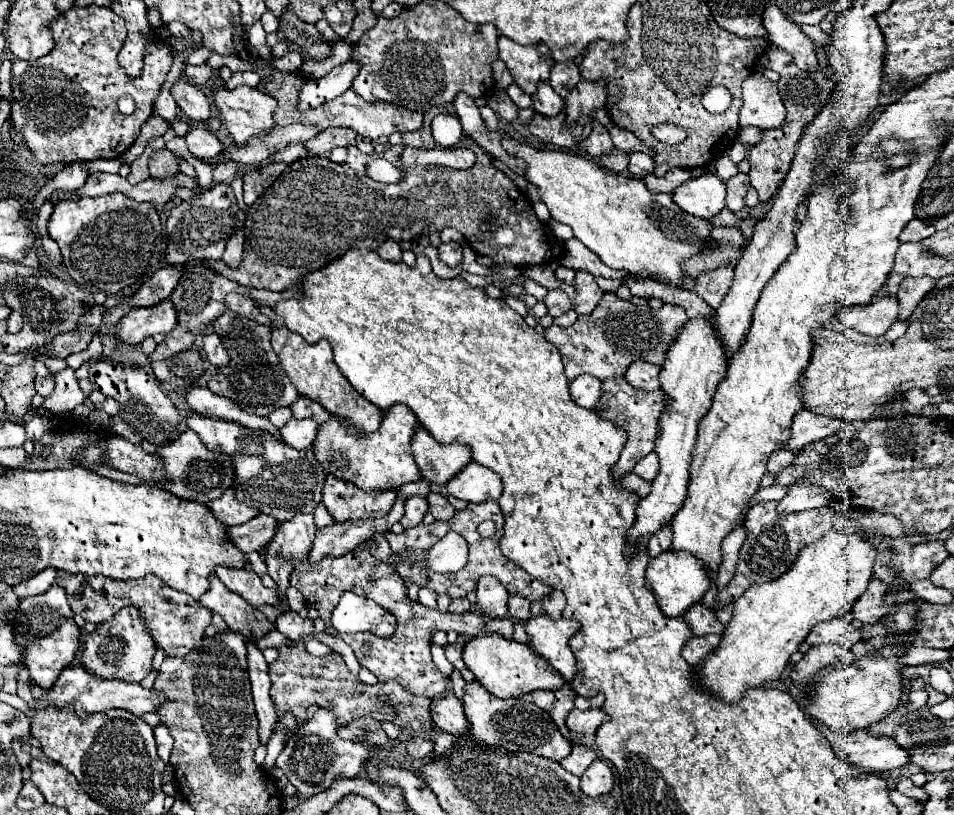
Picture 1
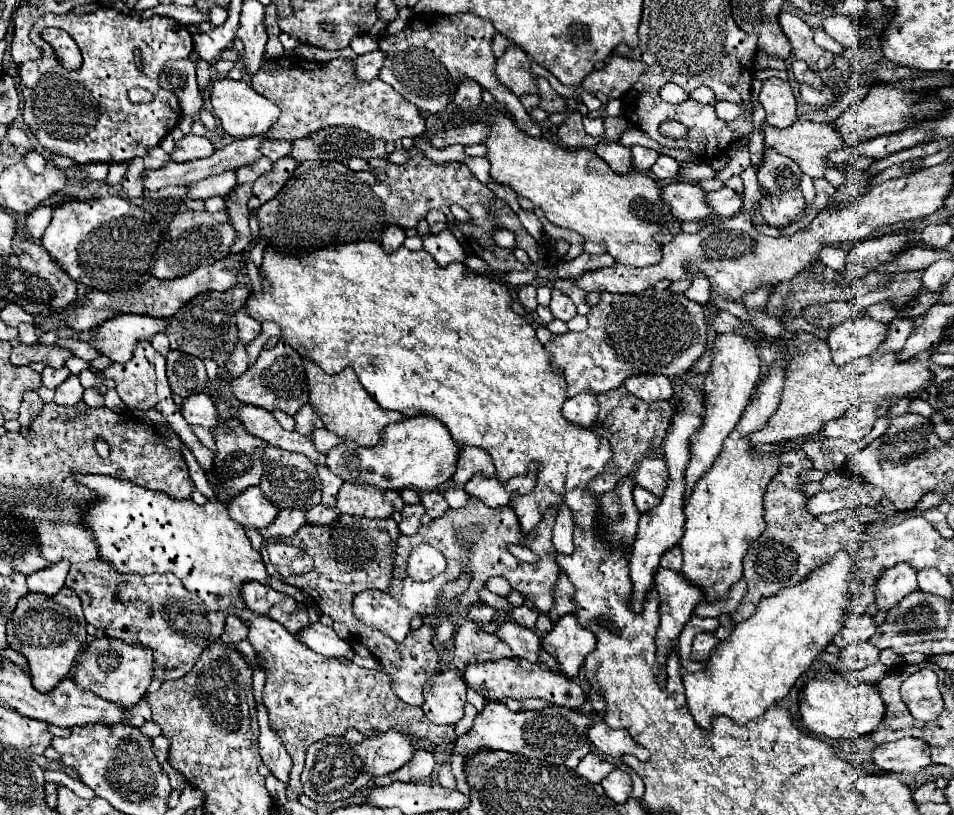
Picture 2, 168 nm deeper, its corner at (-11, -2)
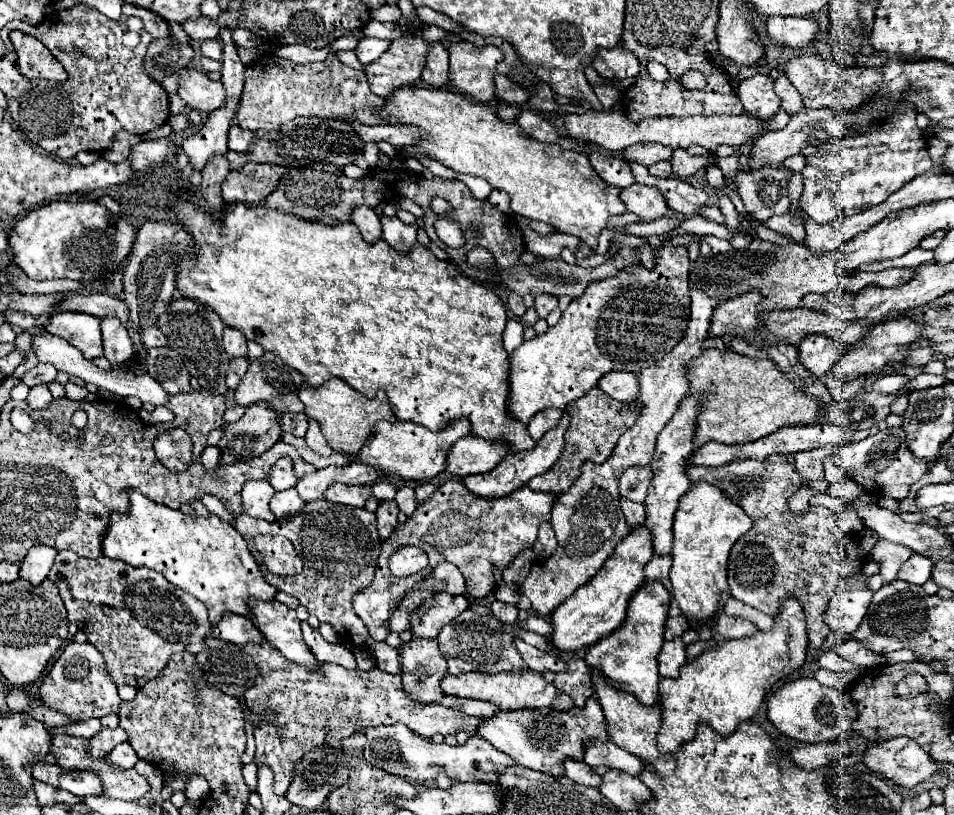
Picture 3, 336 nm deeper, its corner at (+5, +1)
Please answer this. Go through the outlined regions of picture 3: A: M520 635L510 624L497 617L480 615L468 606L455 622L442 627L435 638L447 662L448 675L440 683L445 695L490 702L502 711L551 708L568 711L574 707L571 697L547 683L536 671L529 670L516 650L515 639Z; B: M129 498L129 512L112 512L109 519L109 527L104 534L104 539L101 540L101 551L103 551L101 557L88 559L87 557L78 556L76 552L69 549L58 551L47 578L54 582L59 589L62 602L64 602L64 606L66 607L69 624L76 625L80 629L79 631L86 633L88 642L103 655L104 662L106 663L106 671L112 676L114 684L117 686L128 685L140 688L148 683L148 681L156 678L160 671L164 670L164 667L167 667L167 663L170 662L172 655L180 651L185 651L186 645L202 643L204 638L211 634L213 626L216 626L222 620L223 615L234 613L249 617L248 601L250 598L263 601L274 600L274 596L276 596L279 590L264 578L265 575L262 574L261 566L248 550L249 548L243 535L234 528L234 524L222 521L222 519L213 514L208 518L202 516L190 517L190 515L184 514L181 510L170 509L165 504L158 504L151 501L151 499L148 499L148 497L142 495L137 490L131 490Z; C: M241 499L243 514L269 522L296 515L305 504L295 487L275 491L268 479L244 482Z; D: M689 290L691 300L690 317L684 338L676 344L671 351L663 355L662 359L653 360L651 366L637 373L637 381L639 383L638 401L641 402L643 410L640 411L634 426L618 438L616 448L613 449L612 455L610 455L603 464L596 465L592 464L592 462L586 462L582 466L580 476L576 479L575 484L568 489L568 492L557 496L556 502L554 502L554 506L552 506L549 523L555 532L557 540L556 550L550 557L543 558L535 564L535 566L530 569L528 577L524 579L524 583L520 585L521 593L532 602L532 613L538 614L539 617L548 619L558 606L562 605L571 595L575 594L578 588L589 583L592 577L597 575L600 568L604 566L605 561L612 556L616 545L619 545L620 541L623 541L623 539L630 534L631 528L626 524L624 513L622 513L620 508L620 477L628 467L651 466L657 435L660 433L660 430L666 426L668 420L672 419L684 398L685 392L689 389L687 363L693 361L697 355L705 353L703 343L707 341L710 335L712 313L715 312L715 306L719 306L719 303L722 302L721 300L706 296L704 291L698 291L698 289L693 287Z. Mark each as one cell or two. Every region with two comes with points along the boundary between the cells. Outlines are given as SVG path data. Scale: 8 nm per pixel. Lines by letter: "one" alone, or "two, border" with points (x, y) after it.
A: two, border (528, 670), (503, 671), (495, 674), (476, 671), (467, 671), (455, 675), (449, 674)
B: two, border (102, 554), (160, 572), (173, 584), (199, 600), (205, 606), (208, 621), (213, 625)
C: two, border (277, 491), (268, 501), (269, 508), (277, 519)
D: one

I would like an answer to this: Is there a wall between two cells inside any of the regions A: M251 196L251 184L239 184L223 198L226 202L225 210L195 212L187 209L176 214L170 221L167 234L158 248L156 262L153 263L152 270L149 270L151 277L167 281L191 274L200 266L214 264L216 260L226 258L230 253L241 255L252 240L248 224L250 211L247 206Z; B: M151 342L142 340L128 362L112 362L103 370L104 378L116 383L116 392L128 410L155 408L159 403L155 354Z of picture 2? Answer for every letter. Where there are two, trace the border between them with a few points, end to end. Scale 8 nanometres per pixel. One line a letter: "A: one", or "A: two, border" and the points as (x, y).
A: two, border (225, 208), (229, 222), (235, 229), (235, 236), (229, 248), (231, 252)
B: one

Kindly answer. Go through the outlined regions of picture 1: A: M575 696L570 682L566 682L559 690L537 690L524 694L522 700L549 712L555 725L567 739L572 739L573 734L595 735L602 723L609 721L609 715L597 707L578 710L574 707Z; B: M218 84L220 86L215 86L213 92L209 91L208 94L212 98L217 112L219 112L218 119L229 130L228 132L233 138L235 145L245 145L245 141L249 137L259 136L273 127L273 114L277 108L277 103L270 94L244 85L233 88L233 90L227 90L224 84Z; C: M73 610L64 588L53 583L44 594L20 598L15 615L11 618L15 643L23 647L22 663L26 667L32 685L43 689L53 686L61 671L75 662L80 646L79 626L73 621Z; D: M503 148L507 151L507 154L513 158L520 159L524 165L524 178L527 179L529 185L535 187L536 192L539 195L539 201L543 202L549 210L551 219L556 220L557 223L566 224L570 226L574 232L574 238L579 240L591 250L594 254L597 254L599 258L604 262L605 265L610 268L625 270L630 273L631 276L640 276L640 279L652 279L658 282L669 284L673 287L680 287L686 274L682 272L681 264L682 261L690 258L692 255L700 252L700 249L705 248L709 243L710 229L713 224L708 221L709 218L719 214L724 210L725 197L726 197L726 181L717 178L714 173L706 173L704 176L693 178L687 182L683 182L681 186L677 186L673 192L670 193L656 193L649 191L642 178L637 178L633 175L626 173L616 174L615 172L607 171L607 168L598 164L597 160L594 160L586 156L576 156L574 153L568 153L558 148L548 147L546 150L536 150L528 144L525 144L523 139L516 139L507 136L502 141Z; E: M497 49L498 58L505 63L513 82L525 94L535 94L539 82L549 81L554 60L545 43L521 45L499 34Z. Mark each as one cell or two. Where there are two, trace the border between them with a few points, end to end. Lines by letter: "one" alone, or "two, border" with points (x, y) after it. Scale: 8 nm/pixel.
A: two, border (574, 707), (566, 715), (565, 719), (565, 725), (573, 733)
B: one
C: one
D: two, border (671, 194), (671, 200), (682, 210), (691, 215), (707, 219)
E: one

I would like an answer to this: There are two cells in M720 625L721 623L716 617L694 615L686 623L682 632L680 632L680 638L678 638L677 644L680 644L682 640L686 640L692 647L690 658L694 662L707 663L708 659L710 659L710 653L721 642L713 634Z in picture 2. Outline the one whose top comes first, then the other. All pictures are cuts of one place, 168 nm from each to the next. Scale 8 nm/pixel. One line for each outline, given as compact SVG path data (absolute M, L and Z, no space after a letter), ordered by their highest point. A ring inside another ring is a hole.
M692 616L686 626L680 632L680 638L678 638L677 644L680 644L682 640L686 640L690 646L692 646L694 638L700 633L713 633L719 627L721 623L716 617L700 617Z
M700 633L698 634L692 643L690 658L694 662L707 663L710 659L710 653L721 642L717 636L713 633Z

